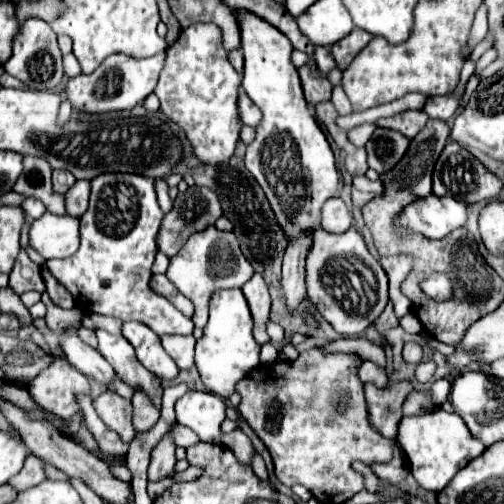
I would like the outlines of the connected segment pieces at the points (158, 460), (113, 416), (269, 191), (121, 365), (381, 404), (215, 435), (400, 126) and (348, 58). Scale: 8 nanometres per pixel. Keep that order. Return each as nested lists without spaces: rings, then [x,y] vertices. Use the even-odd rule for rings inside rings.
[[[167,433],[151,453],[147,479],[153,481],[153,483],[161,481],[161,479],[167,479],[175,471],[175,463],[177,463],[177,459],[175,459],[175,443],[171,439],[171,433]]]
[[[103,391],[95,401],[93,407],[97,415],[103,419],[103,423],[121,435],[125,443],[131,443],[135,433],[133,433],[133,407],[131,399],[123,399],[113,391]]]
[[[237,11],[237,19],[241,21],[241,49],[245,55],[243,89],[263,113],[261,125],[255,127],[255,139],[247,145],[245,167],[265,191],[287,241],[293,241],[293,237],[321,227],[321,207],[329,197],[339,195],[341,177],[331,145],[303,97],[297,67],[291,63],[293,45],[279,29],[253,13]]]
[[[97,329],[99,339],[99,353],[113,365],[115,373],[129,383],[133,389],[135,385],[141,385],[141,391],[145,391],[157,407],[161,407],[161,383],[137,361],[135,349],[129,345],[129,341],[123,335],[111,335],[103,329]]]
[[[409,381],[393,383],[385,389],[377,389],[373,383],[365,383],[369,423],[373,425],[373,429],[377,429],[377,433],[387,439],[393,439],[397,435],[397,423],[403,417],[401,405],[411,391],[413,385]]]
[[[187,391],[177,403],[177,423],[193,429],[201,441],[223,445],[221,423],[225,421],[227,401],[213,393]]]
[[[403,111],[403,113],[395,115],[395,117],[379,119],[377,127],[387,127],[387,129],[403,133],[407,139],[413,139],[425,127],[427,119],[429,117],[427,117],[425,111]]]
[[[353,29],[347,37],[343,37],[341,41],[337,41],[335,45],[331,45],[329,51],[331,51],[337,67],[339,67],[341,71],[345,71],[345,69],[349,67],[349,63],[355,59],[355,55],[357,55],[371,39],[373,39],[371,33],[367,33],[367,31],[363,31],[363,29]]]

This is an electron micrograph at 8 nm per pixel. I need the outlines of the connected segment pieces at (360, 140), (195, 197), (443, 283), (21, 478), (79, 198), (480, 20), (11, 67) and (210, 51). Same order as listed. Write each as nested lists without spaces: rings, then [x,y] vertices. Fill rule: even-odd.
[[[363,123],[363,125],[357,125],[357,127],[353,127],[353,129],[349,131],[349,139],[351,139],[357,147],[363,147],[363,145],[369,141],[369,137],[371,137],[373,131],[375,131],[375,125],[373,125],[373,123]]]
[[[189,187],[185,193],[177,195],[177,199],[173,203],[173,209],[163,217],[163,223],[161,223],[161,229],[159,229],[159,235],[157,235],[157,247],[159,247],[159,251],[165,253],[167,257],[177,255],[177,251],[185,245],[185,241],[189,239],[191,233],[207,229],[221,215],[223,215],[223,211],[221,211],[219,199],[217,199],[217,195],[211,189]]]
[[[435,273],[427,281],[423,281],[421,287],[423,287],[423,291],[427,295],[431,295],[433,299],[439,299],[439,301],[447,299],[451,295],[451,281],[449,281],[449,277],[445,273]]]
[[[29,455],[25,459],[23,469],[9,481],[9,485],[13,485],[17,491],[25,491],[25,489],[31,489],[31,487],[39,485],[43,479],[45,479],[45,463],[43,463],[43,459],[35,457],[35,455]]]
[[[77,181],[67,193],[67,211],[71,217],[81,217],[89,207],[89,181]]]
[[[483,3],[479,7],[479,11],[477,11],[477,15],[475,15],[475,25],[473,25],[473,31],[471,31],[469,45],[475,47],[487,35],[487,29],[489,29],[489,25],[487,25],[487,9],[485,9],[485,3]]]
[[[27,19],[21,27],[19,35],[13,43],[13,55],[3,65],[5,71],[19,81],[23,81],[33,91],[51,91],[55,89],[63,79],[63,65],[61,65],[61,51],[57,47],[57,35],[53,29],[39,19]]]
[[[193,23],[191,27],[183,29],[177,43],[167,49],[167,61],[161,71],[155,95],[161,101],[161,111],[175,121],[185,135],[189,137],[195,155],[209,165],[217,165],[227,161],[239,141],[239,115],[237,115],[237,91],[241,85],[241,75],[233,69],[233,65],[227,59],[227,53],[221,45],[221,31],[213,23]]]

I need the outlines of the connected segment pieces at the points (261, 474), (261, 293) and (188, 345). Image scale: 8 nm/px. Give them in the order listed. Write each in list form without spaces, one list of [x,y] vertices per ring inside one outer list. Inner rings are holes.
[[[255,452],[255,455],[253,456],[253,461],[251,463],[252,469],[254,473],[263,481],[269,481],[269,474],[266,468],[266,465],[264,463],[263,458],[261,455],[257,452]]]
[[[255,273],[243,287],[241,287],[247,303],[249,303],[249,309],[251,309],[251,315],[255,319],[255,327],[253,327],[253,337],[259,345],[267,343],[269,341],[269,335],[265,333],[265,323],[269,319],[269,307],[271,307],[271,299],[269,299],[269,291],[267,291],[267,285],[263,281],[263,277],[259,273]]]
[[[165,335],[161,337],[163,349],[167,355],[177,363],[179,369],[189,369],[193,365],[193,349],[195,337],[193,335]]]

